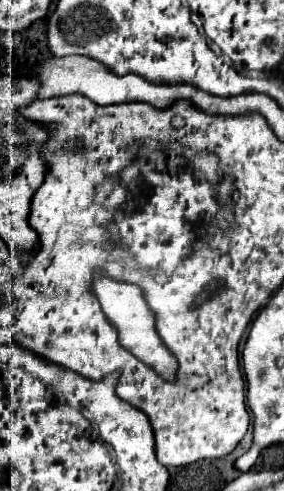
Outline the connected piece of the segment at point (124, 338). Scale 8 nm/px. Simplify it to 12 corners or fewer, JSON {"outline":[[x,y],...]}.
{"outline":[[99,276],[95,296],[119,342],[163,378],[175,356],[135,284]]}

